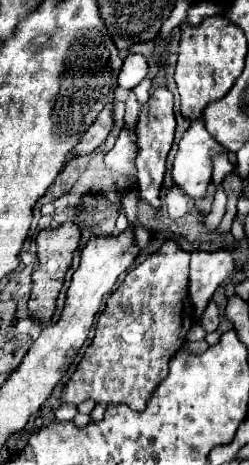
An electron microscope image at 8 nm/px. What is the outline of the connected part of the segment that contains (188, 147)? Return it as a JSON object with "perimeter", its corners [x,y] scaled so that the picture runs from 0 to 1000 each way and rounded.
{"perimeter":[[[779,258],[763,267],[763,275],[747,280],[739,297],[715,310],[715,331],[699,344],[699,361],[691,361],[691,383],[707,391],[707,400],[723,400],[763,426],[803,430],[827,422],[827,404],[851,387],[851,344],[859,335],[908,327],[900,314],[876,314],[876,305],[835,288],[835,280],[819,275],[811,258]]]}

